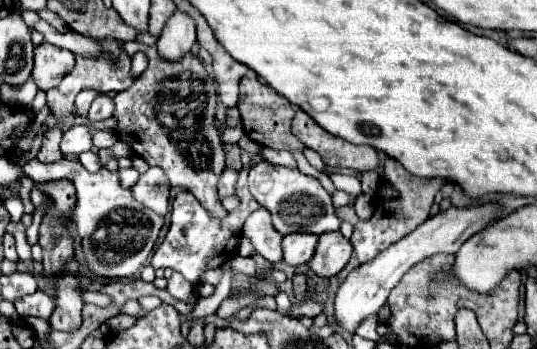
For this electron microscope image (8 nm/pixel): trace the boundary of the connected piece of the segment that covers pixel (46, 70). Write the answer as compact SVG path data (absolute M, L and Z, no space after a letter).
M41 43L35 47L35 67L33 81L39 89L47 91L61 83L63 75L67 75L75 67L75 53L67 49L59 49L51 43Z

